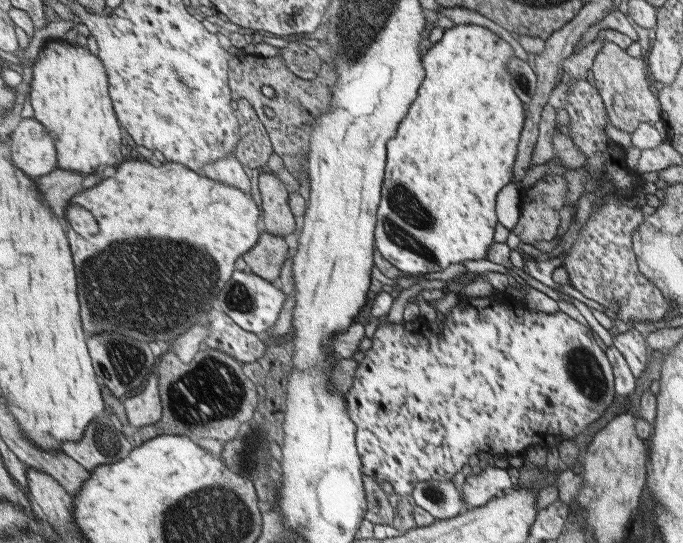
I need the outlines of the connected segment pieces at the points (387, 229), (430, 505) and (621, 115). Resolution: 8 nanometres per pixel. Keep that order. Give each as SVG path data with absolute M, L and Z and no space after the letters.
M456 25L446 29L444 36L431 48L424 52L422 64L424 64L425 77L418 89L416 100L410 105L406 118L398 125L398 134L388 140L388 160L385 165L384 186L382 186L382 198L377 210L376 221L376 248L390 264L393 264L406 272L406 274L428 274L428 272L442 272L450 264L460 264L464 260L482 260L486 258L486 252L494 242L494 226L498 224L496 214L496 194L510 184L512 178L512 166L518 154L518 142L520 142L520 132L524 126L524 106L520 98L514 94L512 84L508 82L507 64L513 58L514 50L502 37L494 34L492 30L477 25Z
M423 480L417 482L413 497L416 505L435 519L450 519L470 510L460 489L451 480Z
M604 43L595 56L592 72L594 82L605 97L605 105L609 109L610 124L632 134L641 122L655 123L662 120L661 102L656 98L646 80L646 64L639 58L630 58L617 43Z

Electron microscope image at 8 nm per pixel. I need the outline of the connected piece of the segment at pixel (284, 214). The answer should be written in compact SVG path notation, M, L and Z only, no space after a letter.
M262 173L260 189L268 232L281 237L296 232L298 220L291 207L291 193L288 186L276 176L276 173Z

